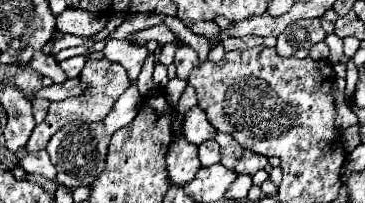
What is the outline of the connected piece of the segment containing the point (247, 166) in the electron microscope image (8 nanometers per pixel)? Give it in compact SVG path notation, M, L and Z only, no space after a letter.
M217 133L215 141L219 143L221 163L225 167L233 169L235 173L249 173L249 175L253 175L253 173L257 173L259 169L263 169L267 165L267 157L243 149L239 143L235 143L235 139L231 139L231 135Z

